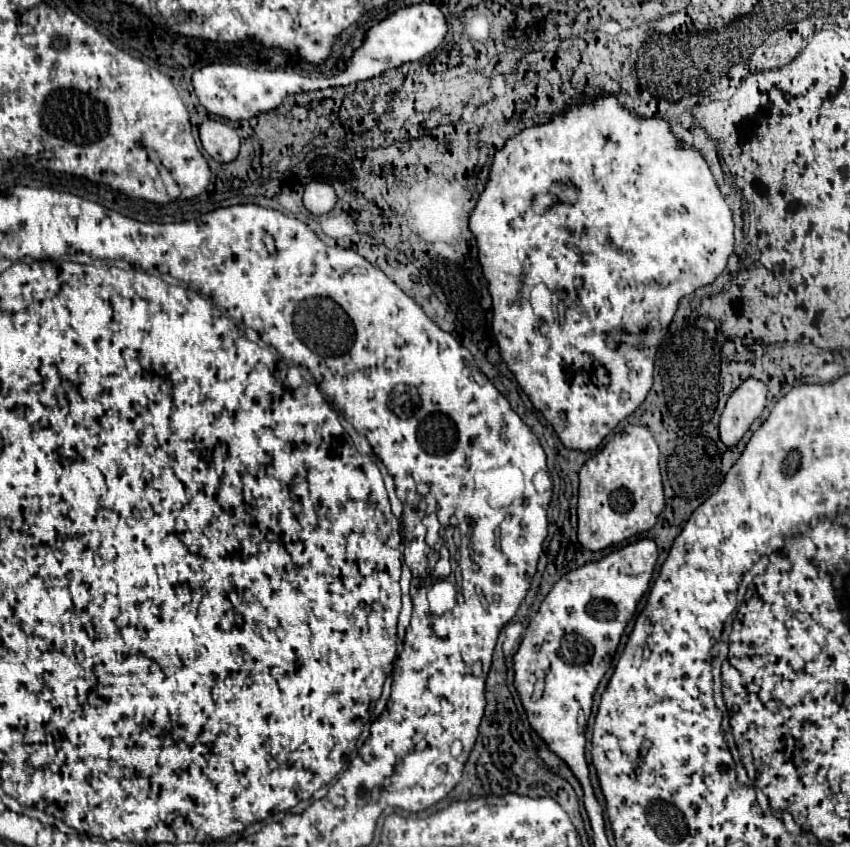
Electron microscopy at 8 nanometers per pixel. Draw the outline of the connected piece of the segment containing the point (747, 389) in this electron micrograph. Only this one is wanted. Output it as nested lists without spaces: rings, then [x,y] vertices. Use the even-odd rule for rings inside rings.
[[[747,378],[727,400],[721,414],[719,434],[725,446],[737,446],[751,424],[763,414],[767,400],[767,386],[761,380]]]

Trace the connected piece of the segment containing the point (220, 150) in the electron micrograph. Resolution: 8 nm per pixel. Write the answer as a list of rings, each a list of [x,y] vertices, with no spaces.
[[[205,120],[199,126],[199,138],[207,154],[217,162],[233,162],[239,154],[239,136],[227,122]]]

